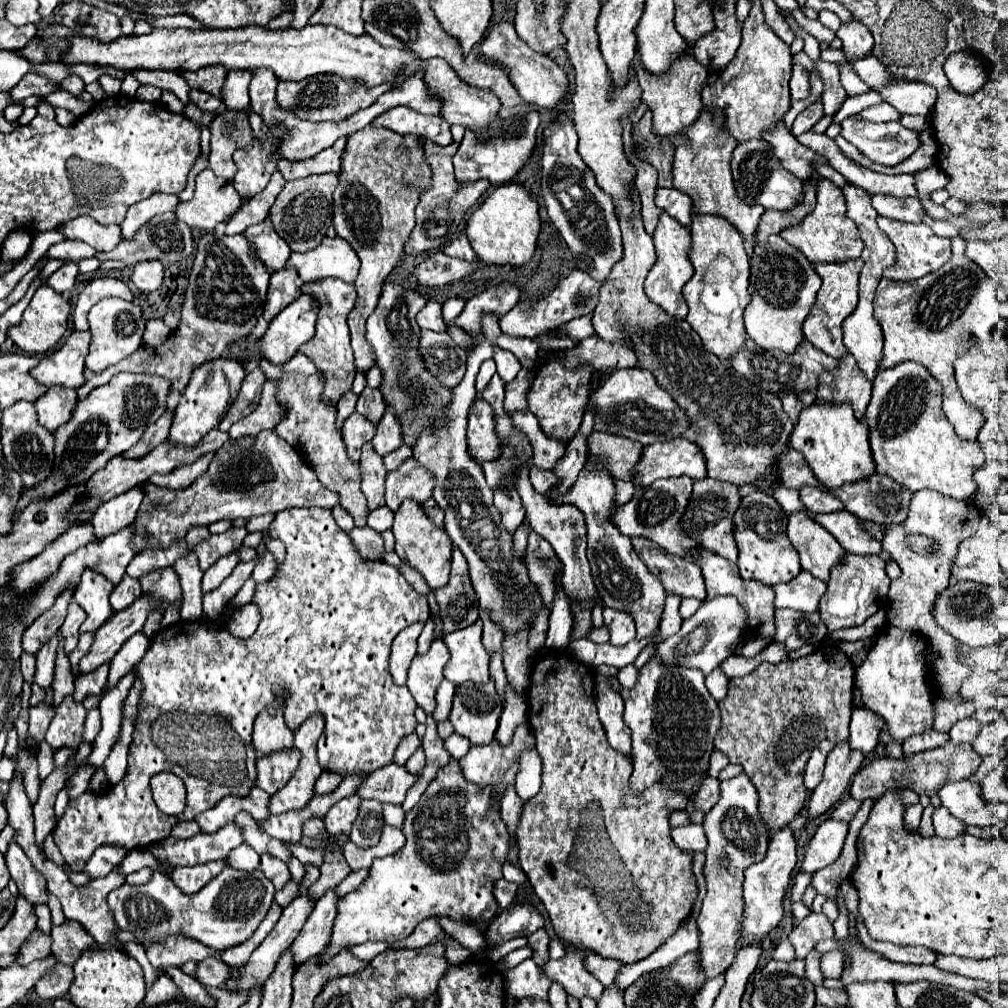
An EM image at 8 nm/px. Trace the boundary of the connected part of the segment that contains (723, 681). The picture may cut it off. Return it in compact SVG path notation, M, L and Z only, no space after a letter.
M714 669L710 675L706 675L706 687L716 701L722 701L728 693L728 677L720 669Z

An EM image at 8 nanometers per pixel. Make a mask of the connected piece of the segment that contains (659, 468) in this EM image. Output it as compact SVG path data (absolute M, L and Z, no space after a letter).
M672 439L644 447L642 461L634 471L634 487L642 489L656 479L688 475L692 479L706 479L706 459L698 445L688 439Z

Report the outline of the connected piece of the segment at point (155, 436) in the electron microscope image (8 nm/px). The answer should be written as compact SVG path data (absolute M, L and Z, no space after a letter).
M168 409L162 419L158 419L154 425L150 425L150 429L146 429L146 433L142 435L142 439L130 447L124 455L128 459L140 459L140 457L146 457L146 453L150 453L156 445L164 443L168 439L168 431L170 431L170 423L172 421L172 411Z

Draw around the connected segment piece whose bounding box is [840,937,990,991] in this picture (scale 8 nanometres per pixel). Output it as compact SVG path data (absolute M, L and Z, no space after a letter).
M850 937L846 941L840 943L842 949L852 957L852 965L848 969L844 969L842 973L842 983L850 985L854 981L894 981L894 983L912 983L912 981L936 981L936 983L944 983L950 985L954 989L964 989L964 991L974 991L974 989L990 989L990 985L986 985L984 981L974 981L974 979L966 979L966 977L958 977L946 971L936 969L934 965L904 965L904 963L894 963L888 961L884 957L880 957L878 953L868 951L866 947L862 947L862 943L852 941Z

